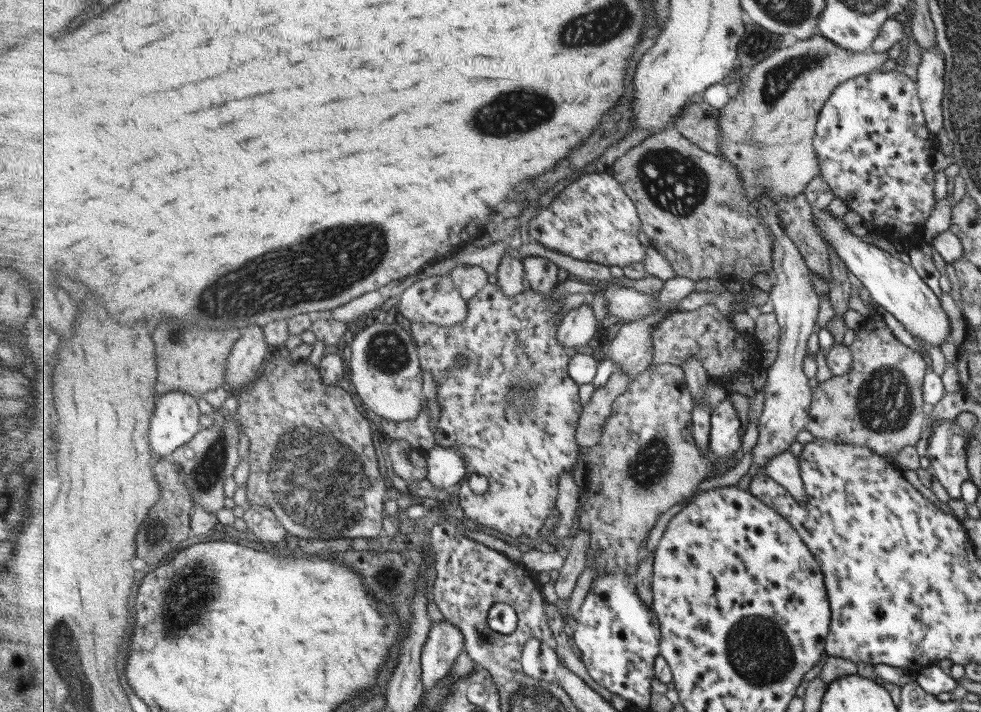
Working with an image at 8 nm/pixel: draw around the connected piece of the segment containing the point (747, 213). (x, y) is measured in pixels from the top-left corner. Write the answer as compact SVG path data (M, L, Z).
M674 127L647 136L616 159L610 171L636 204L651 246L671 262L677 276L695 282L703 278L718 279L725 274L743 279L753 278L757 273L773 276L772 246L776 241L758 207L747 195L741 169L731 161L703 150Z

